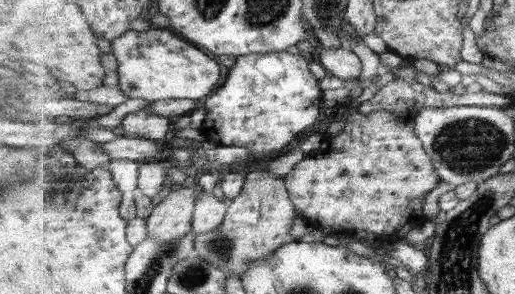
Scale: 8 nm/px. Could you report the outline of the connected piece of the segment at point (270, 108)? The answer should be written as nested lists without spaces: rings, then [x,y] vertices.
[[[271,51],[265,54],[247,54],[236,57],[235,64],[229,68],[226,81],[218,87],[214,94],[206,97],[204,107],[207,116],[200,131],[207,141],[223,146],[243,146],[252,156],[267,158],[269,154],[289,146],[301,132],[319,121],[323,89],[320,79],[315,78],[309,70],[306,53]]]

